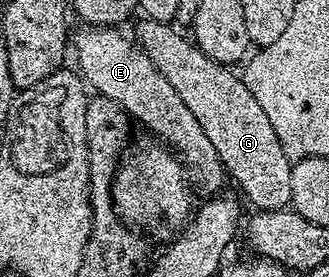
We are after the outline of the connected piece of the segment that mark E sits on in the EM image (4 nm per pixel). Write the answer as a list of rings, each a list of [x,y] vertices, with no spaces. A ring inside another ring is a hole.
[[[86,26],[75,38],[73,35],[72,50],[78,53],[77,69],[81,77],[95,95],[116,100],[131,119],[138,121],[139,118],[151,130],[151,135],[161,139],[177,155],[193,185],[197,189],[199,186],[203,195],[217,195],[226,186],[228,175],[216,148],[212,148],[212,140],[208,140],[204,128],[200,128],[200,120],[196,120],[188,104],[180,100],[180,92],[160,76],[150,57],[143,54],[130,38],[121,38],[118,32],[114,28]]]

